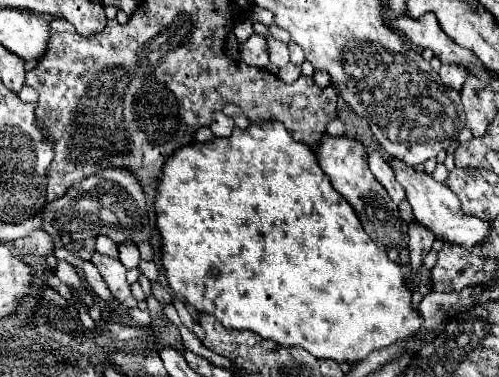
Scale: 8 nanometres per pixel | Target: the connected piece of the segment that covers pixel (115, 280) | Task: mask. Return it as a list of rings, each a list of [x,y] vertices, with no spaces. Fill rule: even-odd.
[[[97,250],[91,254],[91,262],[99,268],[99,272],[101,272],[103,280],[107,282],[107,286],[109,286],[113,296],[121,304],[125,304],[127,308],[137,308],[137,300],[131,296],[129,282],[125,280],[125,266],[117,258],[99,254]]]

